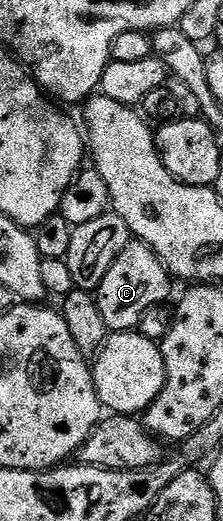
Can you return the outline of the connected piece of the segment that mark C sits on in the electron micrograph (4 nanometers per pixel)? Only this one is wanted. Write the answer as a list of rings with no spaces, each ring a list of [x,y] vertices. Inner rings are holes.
[[[130,240],[127,248],[119,252],[115,264],[103,276],[101,285],[95,291],[99,312],[113,332],[133,332],[138,329],[147,308],[160,306],[169,294],[171,275],[159,255],[146,242]]]

